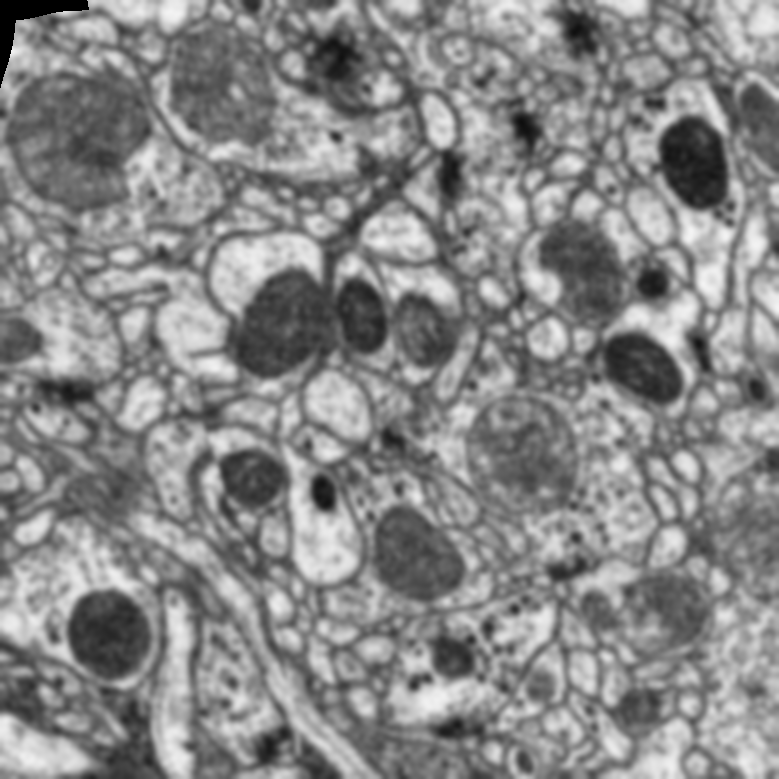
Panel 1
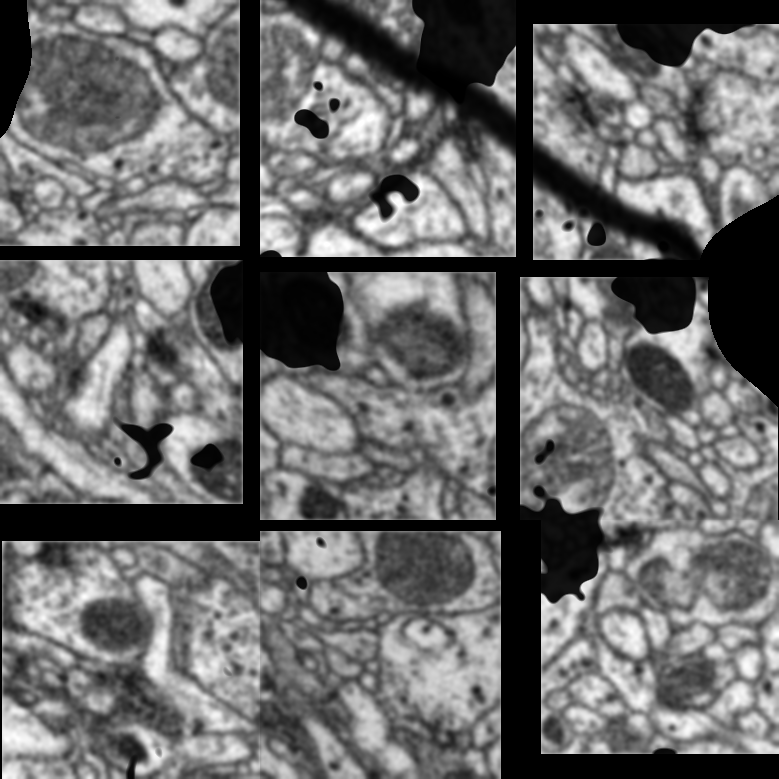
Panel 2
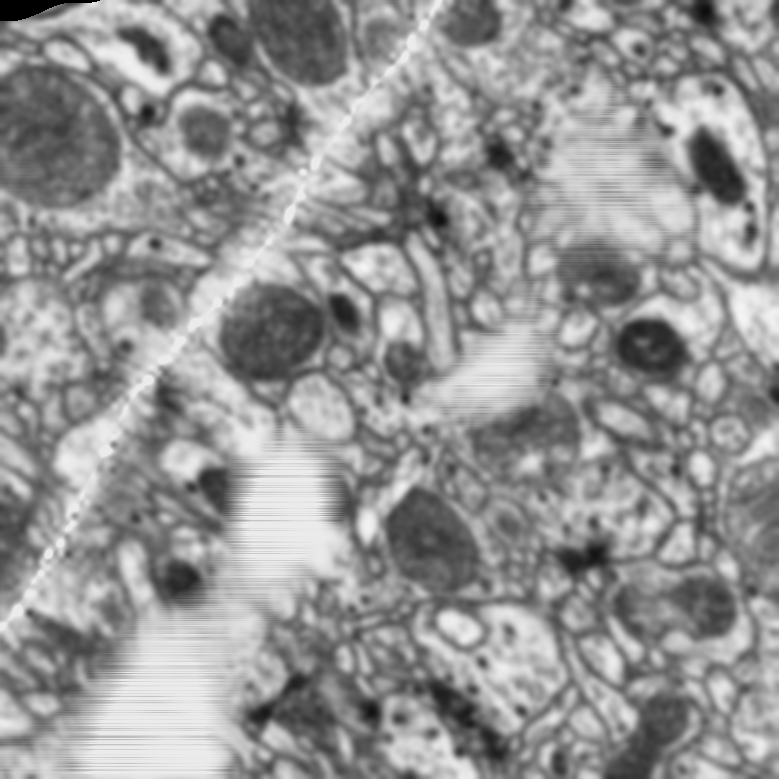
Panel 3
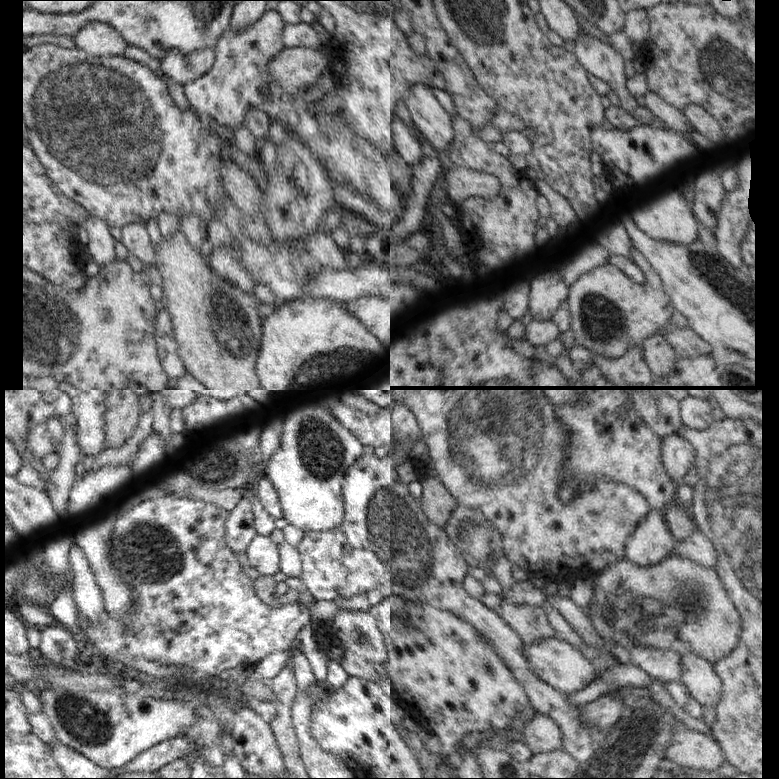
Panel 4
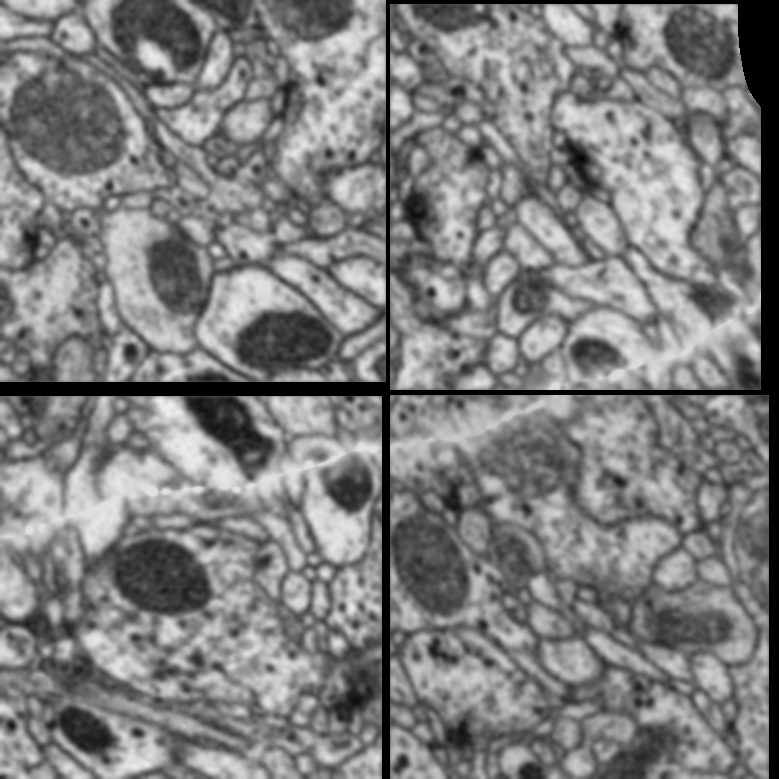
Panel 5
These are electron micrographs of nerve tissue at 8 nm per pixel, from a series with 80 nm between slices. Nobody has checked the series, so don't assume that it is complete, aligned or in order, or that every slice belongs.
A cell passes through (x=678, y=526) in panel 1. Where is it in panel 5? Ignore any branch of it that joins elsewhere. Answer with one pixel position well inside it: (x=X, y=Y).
(x=678, y=570)

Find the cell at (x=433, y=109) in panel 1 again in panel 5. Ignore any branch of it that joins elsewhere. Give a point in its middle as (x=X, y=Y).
(x=395, y=108)

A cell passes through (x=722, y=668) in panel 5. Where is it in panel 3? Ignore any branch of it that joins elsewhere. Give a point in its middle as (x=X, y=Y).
(x=721, y=685)

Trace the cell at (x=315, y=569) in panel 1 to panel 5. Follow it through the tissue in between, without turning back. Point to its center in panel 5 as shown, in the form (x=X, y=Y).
(x=345, y=482)

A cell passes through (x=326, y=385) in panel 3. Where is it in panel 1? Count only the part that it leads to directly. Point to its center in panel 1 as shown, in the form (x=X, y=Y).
(x=330, y=399)

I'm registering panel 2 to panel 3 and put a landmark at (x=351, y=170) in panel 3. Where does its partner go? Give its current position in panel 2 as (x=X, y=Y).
(x=389, y=99)

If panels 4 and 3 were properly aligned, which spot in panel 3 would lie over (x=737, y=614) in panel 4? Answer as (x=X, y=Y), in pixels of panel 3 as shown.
(x=751, y=620)

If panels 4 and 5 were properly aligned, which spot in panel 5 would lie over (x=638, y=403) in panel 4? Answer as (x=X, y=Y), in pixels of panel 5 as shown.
(x=673, y=440)

